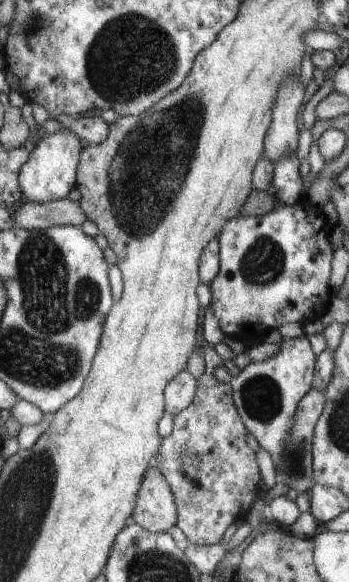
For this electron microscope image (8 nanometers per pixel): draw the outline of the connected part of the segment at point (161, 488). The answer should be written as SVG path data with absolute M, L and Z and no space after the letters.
M157 466L149 467L145 472L143 484L136 497L133 513L135 522L153 533L167 532L177 521L175 494Z

